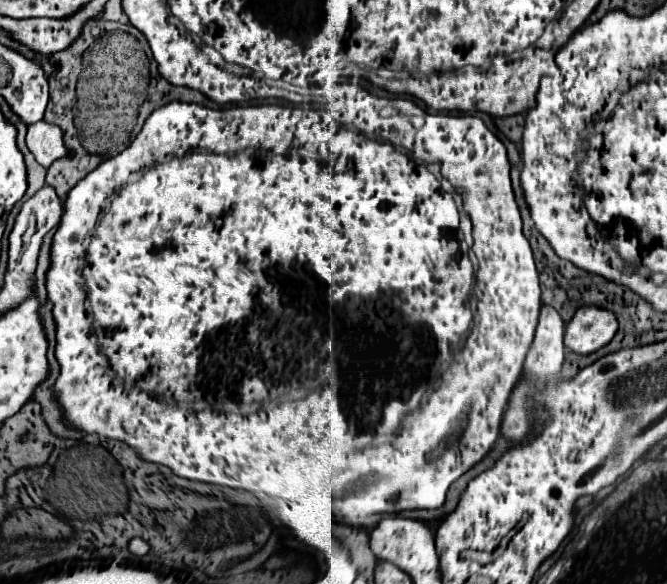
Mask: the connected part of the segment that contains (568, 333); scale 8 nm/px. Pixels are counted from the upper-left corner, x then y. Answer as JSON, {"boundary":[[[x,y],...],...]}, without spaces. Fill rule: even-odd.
{"boundary":[[[582,307],[566,325],[564,345],[578,355],[590,355],[610,343],[616,329],[618,321],[614,315],[610,315],[610,311],[602,311],[598,307]]]}

